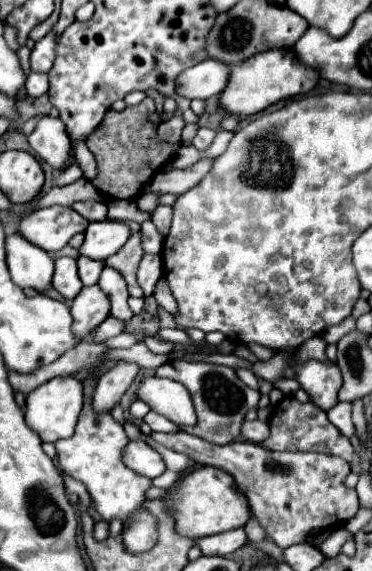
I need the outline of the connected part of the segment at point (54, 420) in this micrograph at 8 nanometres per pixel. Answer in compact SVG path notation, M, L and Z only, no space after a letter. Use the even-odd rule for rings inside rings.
M55 377L37 389L33 389L25 399L25 419L35 433L39 433L41 441L55 443L57 439L71 437L77 425L79 411L83 407L83 385L75 377Z

